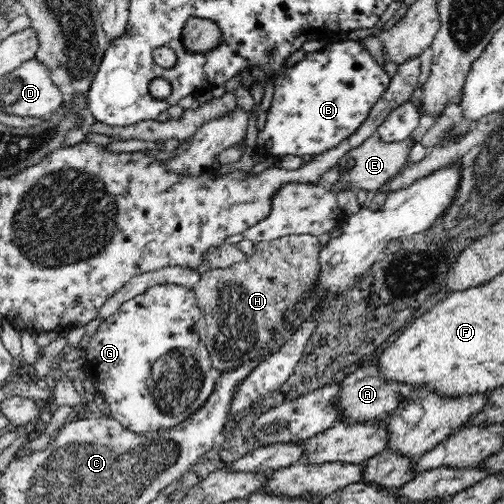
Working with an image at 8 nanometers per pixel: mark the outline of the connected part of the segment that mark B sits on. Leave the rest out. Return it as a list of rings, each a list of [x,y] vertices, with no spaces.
[[[362,40],[336,41],[308,53],[275,78],[273,101],[266,126],[258,134],[258,148],[274,157],[322,155],[362,127],[391,78]]]

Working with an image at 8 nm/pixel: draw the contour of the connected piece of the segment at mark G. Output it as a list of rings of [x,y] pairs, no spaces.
[[[166,283],[127,300],[99,326],[85,348],[85,374],[110,404],[112,419],[136,434],[154,433],[180,424],[208,400],[218,384],[219,370],[211,365],[209,350],[195,331],[200,316],[193,289]]]

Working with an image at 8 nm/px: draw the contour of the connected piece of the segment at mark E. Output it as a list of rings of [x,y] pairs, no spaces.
[[[379,134],[368,138],[362,146],[358,146],[356,150],[350,150],[348,154],[344,155],[339,162],[340,173],[339,181],[344,183],[346,187],[342,190],[352,190],[358,192],[364,190],[370,192],[371,190],[380,191],[384,189],[389,181],[400,172],[400,168],[408,164],[411,149],[413,148],[413,140],[404,140],[404,142],[394,142],[394,144],[385,144],[379,138]]]

